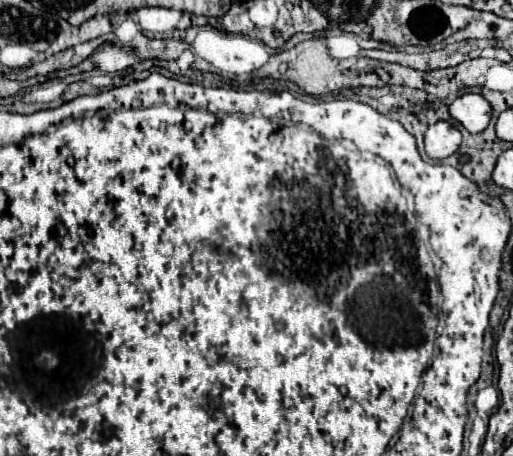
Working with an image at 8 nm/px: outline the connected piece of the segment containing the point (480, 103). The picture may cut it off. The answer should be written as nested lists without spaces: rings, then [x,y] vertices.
[[[463,94],[449,106],[451,118],[461,122],[471,134],[479,134],[487,128],[491,112],[493,108],[489,108],[489,102],[481,94]]]

